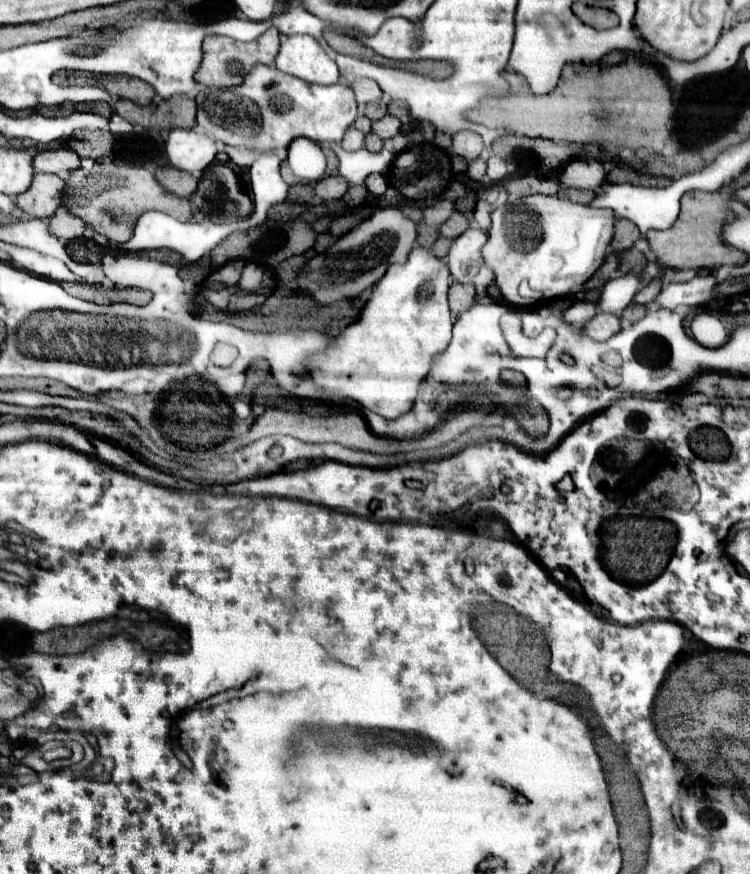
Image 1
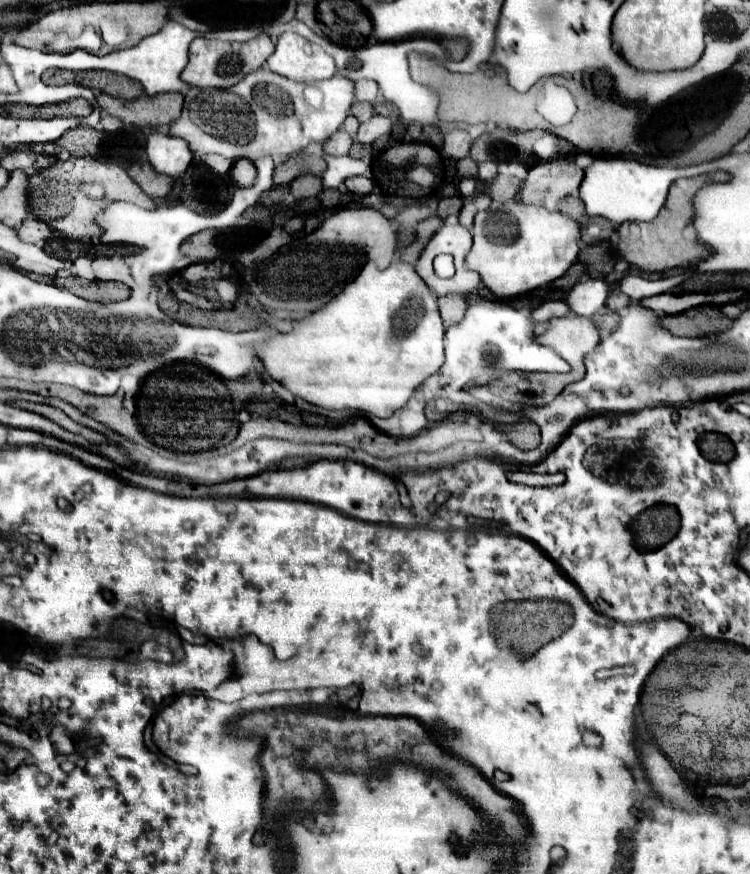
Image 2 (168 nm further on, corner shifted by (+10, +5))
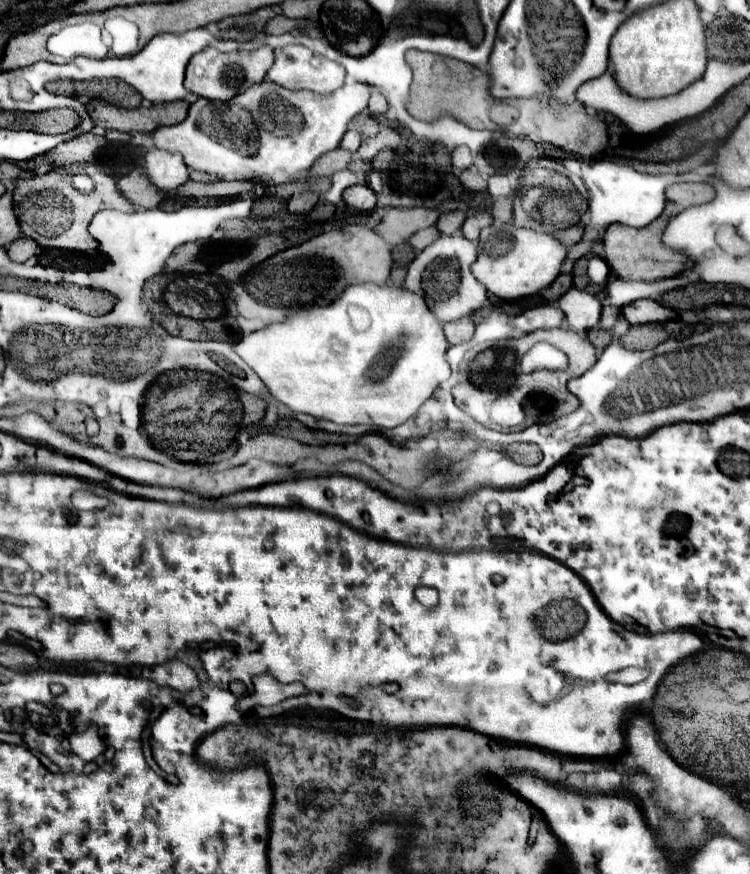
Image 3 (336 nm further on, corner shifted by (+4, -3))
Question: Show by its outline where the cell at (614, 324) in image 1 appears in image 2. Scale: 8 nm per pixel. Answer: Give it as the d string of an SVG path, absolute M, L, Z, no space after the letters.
M583 316L553 318L545 334L537 336L537 342L553 348L571 366L569 374L553 374L553 390L545 392L545 400L551 400L547 396L557 396L567 384L585 376L583 356L599 344L599 330L593 320L585 320Z

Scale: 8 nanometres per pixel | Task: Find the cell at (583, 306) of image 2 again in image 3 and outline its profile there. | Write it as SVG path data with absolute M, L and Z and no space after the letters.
M571 288L573 294L565 294L559 298L559 308L565 314L567 326L579 334L585 334L591 328L597 328L601 318L601 302L585 292Z

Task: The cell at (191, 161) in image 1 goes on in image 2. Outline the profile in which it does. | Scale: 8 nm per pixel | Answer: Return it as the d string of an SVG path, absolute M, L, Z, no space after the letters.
M153 132L147 138L147 158L157 172L177 178L189 168L193 152L183 138L163 132Z

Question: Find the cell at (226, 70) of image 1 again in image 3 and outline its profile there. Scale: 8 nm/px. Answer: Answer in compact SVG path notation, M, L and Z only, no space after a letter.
M261 46L257 50L235 50L235 52L221 52L215 48L205 48L203 52L195 54L187 66L185 74L185 88L195 92L207 100L221 100L227 102L233 96L245 92L249 86L263 82L263 76L273 66L273 50L269 46Z

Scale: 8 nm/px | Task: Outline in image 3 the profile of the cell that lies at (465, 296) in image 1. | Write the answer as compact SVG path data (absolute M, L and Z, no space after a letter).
M461 318L461 320L445 324L443 330L445 330L445 338L449 344L461 344L461 342L467 342L473 338L475 324L471 318Z

